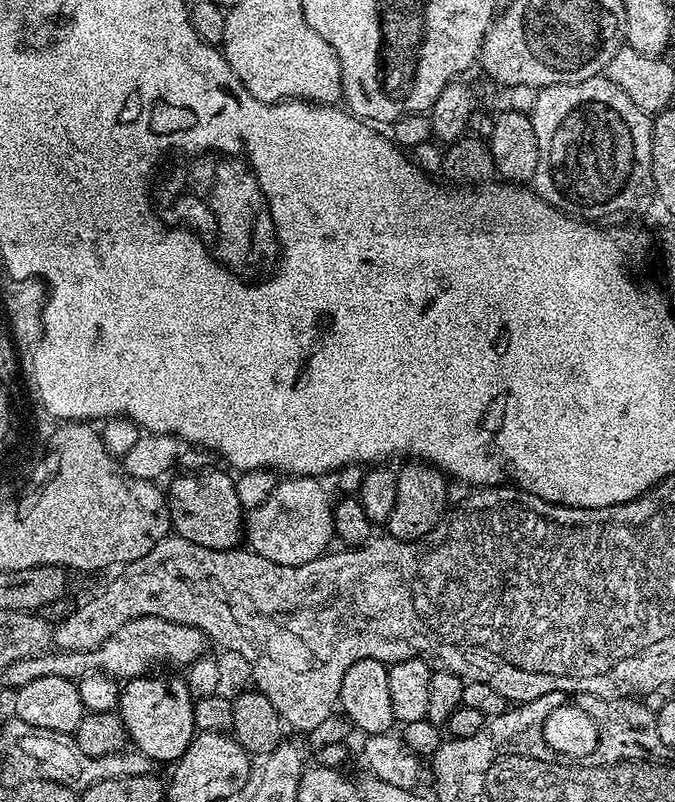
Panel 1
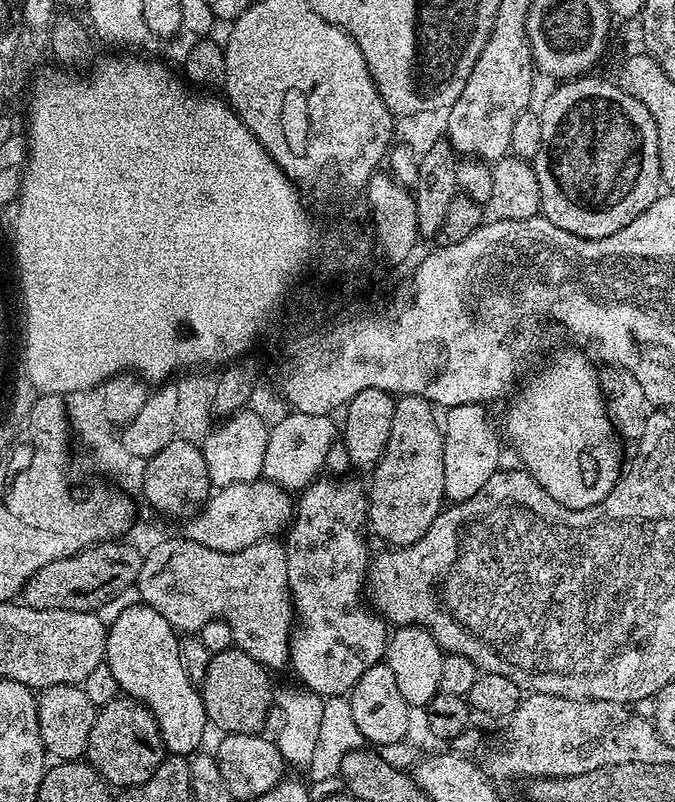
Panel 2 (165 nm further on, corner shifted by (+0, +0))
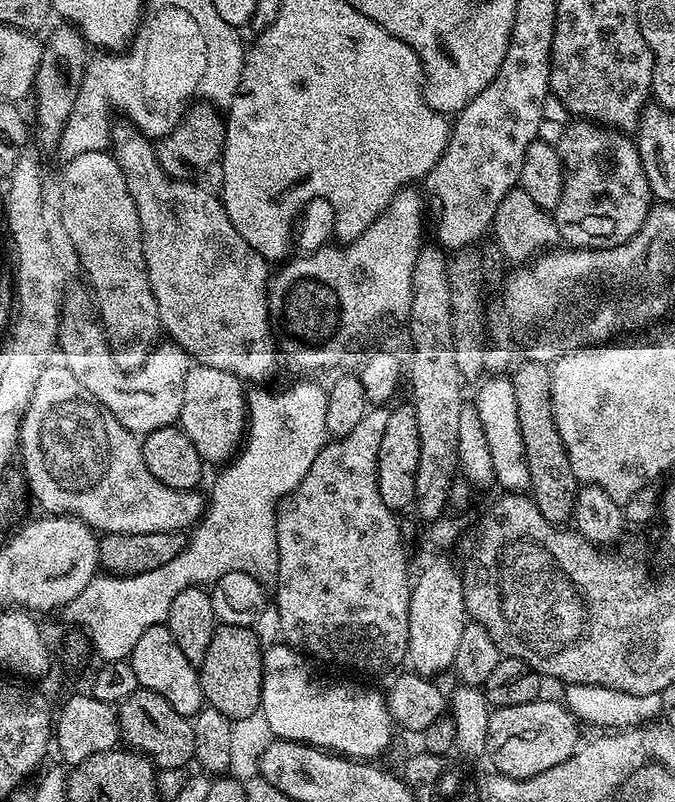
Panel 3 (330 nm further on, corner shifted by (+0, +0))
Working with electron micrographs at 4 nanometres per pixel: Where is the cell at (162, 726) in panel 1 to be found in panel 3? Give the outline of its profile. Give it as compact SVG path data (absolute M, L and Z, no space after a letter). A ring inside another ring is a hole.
M164 624L155 625L138 638L130 655L130 663L140 687L162 694L162 698L166 698L166 702L170 702L178 714L191 718L205 707L197 665L188 661L182 650L178 650L178 642L174 642L170 630Z

